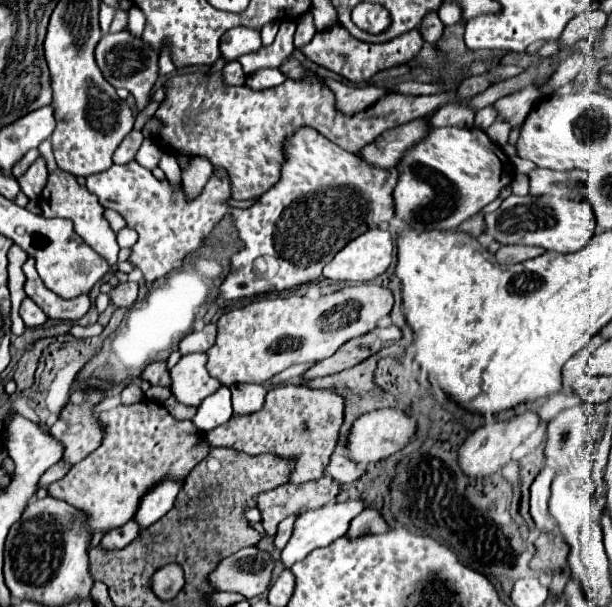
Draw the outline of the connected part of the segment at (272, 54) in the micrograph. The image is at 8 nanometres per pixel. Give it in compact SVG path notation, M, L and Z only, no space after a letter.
M283 21L275 41L269 47L261 47L259 51L255 51L251 55L239 57L243 71L247 75L251 75L265 67L279 67L293 53L293 33L295 33L295 23Z

